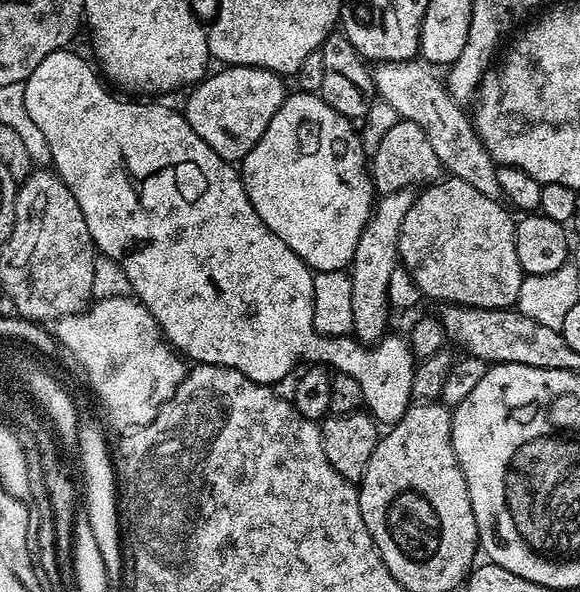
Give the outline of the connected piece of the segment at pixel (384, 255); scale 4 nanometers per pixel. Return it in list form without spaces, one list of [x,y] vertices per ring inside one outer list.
[[[411,188],[394,190],[382,195],[376,201],[371,219],[365,224],[363,235],[355,249],[355,261],[349,267],[353,284],[354,328],[352,335],[364,345],[378,342],[388,331],[387,289],[389,288],[390,274],[393,273],[399,262],[399,237],[401,236],[401,224],[405,220],[405,212],[409,212],[416,197],[416,191]]]

